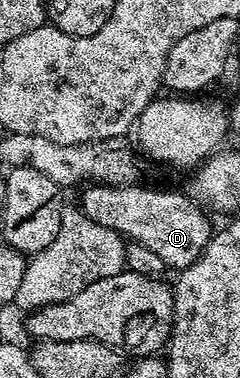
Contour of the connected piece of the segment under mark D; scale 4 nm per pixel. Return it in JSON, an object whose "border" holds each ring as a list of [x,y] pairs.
{"border":[[[100,183],[90,184],[82,188],[81,202],[79,208],[81,212],[86,213],[95,223],[107,227],[111,231],[120,233],[122,238],[130,242],[147,247],[147,251],[159,255],[163,263],[170,270],[180,271],[191,267],[199,259],[199,255],[207,247],[211,236],[209,221],[204,217],[202,206],[194,201],[188,192],[176,193],[173,189],[148,189],[142,183],[132,185],[103,185]]]}

